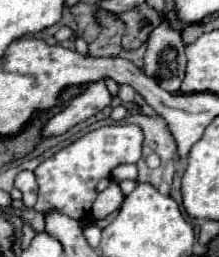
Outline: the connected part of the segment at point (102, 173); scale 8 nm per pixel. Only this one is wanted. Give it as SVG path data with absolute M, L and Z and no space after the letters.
M112 124L86 132L82 138L56 152L34 170L36 182L40 186L34 210L44 212L54 208L74 220L84 220L90 214L92 202L96 198L96 184L102 178L108 178L116 166L138 162L142 158L142 142L144 134L136 124Z

